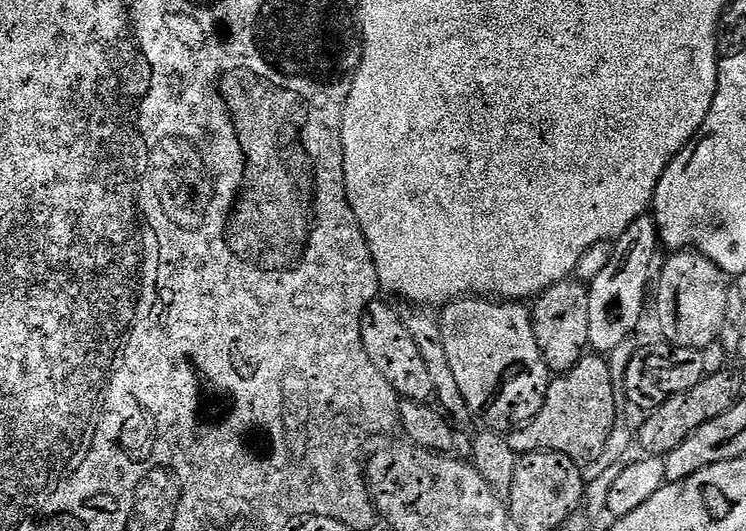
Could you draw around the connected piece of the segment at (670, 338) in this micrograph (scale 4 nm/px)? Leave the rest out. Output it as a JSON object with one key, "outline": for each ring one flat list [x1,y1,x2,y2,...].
{"outline":[[676,250,660,272,660,285,656,288,656,320,665,341,674,346,706,349,719,341,720,332,729,323,729,277,710,258,701,252]]}

